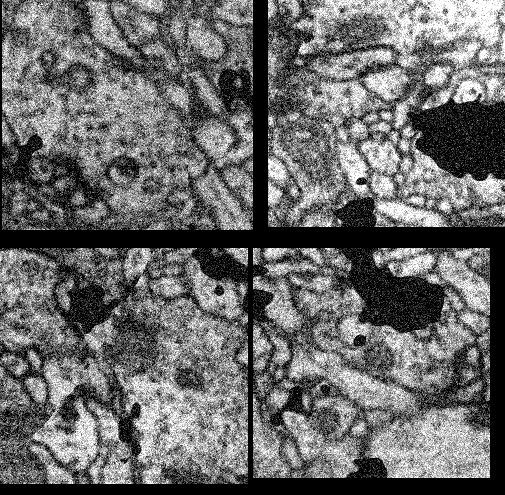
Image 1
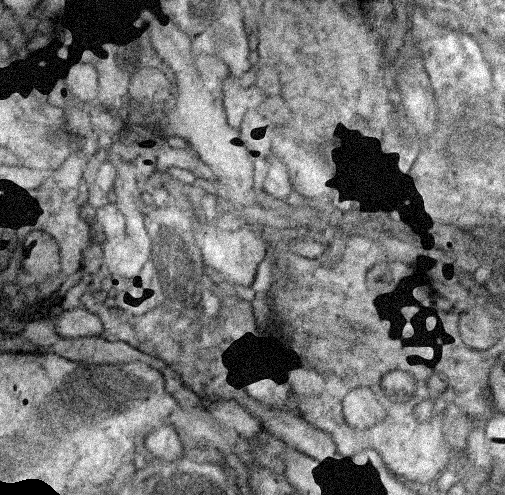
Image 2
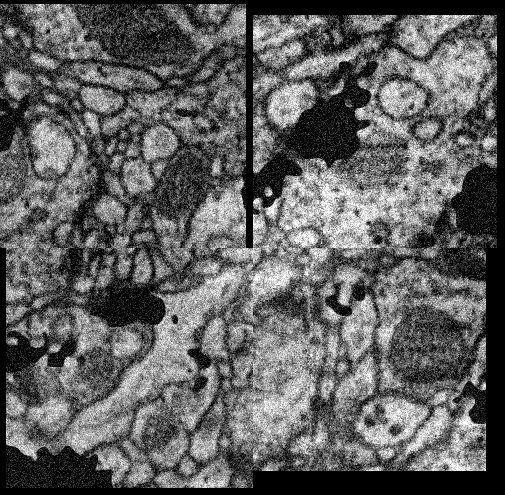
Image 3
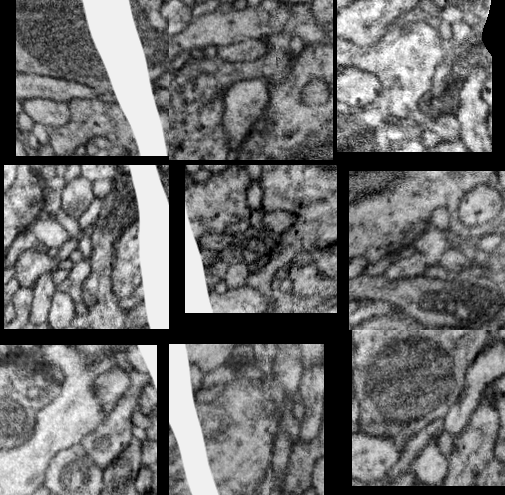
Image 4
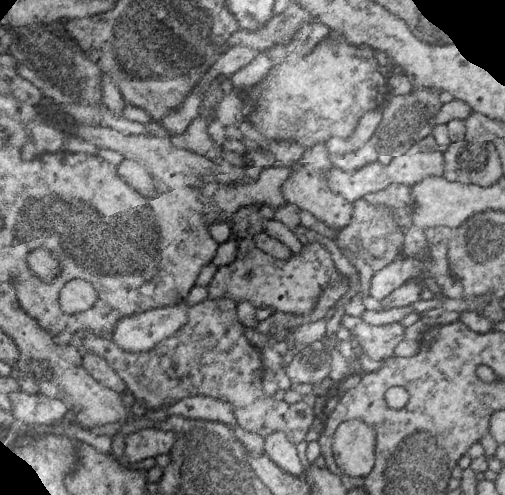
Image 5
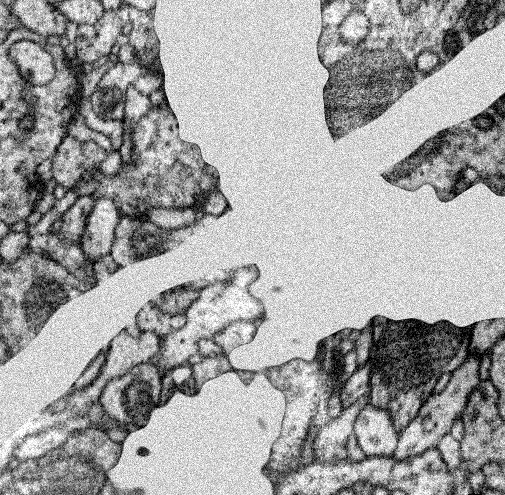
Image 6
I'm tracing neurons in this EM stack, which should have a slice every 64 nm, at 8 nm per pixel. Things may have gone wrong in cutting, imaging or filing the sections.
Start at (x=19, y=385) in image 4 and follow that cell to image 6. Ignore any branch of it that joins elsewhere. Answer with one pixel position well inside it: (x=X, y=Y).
(x=31, y=304)

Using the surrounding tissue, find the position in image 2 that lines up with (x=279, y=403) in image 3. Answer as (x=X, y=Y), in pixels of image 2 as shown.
(x=342, y=47)

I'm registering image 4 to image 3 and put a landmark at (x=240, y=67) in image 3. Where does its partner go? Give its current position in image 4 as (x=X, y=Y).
(x=198, y=74)

